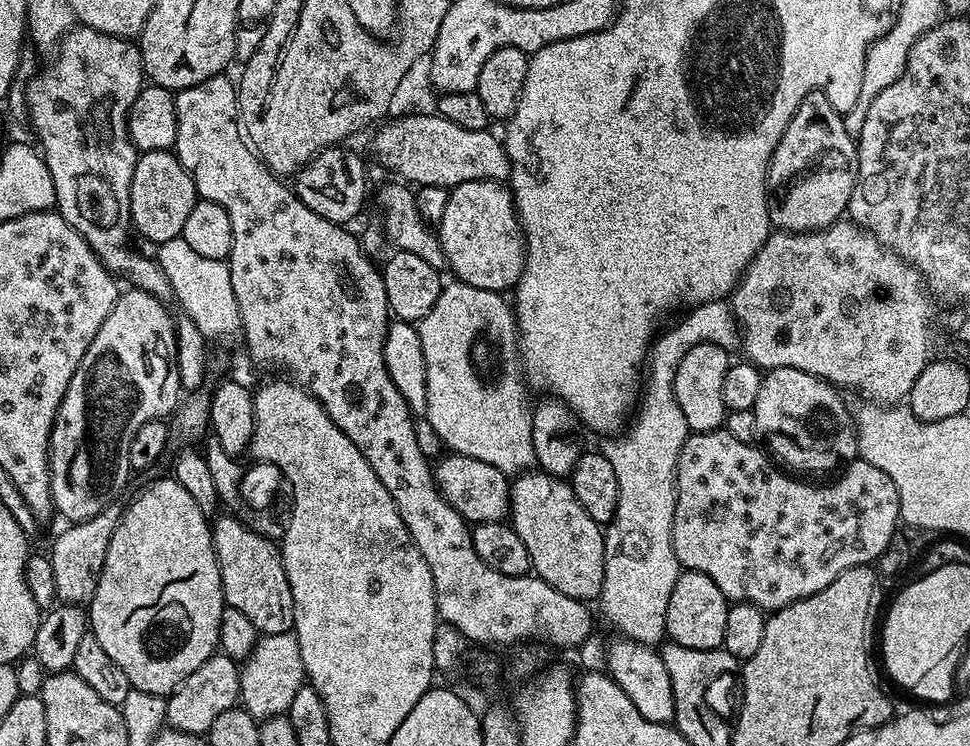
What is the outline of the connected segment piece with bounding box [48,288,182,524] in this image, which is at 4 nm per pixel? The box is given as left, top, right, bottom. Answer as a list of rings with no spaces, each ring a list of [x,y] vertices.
[[[132,288],[128,292],[121,291],[116,298],[114,310],[106,314],[106,322],[102,322],[98,334],[94,334],[94,342],[90,342],[90,350],[82,358],[78,370],[74,370],[74,378],[70,378],[70,386],[66,386],[66,394],[58,406],[56,421],[50,434],[50,446],[48,447],[48,461],[50,462],[50,490],[52,491],[52,506],[57,513],[65,516],[65,521],[73,524],[81,524],[84,520],[94,518],[109,504],[117,499],[116,495],[128,484],[128,476],[132,472],[130,466],[130,441],[134,439],[134,434],[144,423],[151,420],[168,418],[175,413],[178,407],[178,401],[182,396],[180,379],[178,378],[178,366],[176,365],[176,326],[177,321],[172,320],[172,316],[167,312],[165,301],[158,297],[143,292],[141,288]]]

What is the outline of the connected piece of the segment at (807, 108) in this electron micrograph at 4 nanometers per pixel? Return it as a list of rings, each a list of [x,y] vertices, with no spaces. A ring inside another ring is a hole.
[[[811,92],[798,106],[790,126],[772,151],[768,167],[768,219],[777,229],[786,232],[817,232],[841,219],[848,211],[850,194],[856,185],[856,140],[846,134],[844,117],[834,110],[823,92]]]

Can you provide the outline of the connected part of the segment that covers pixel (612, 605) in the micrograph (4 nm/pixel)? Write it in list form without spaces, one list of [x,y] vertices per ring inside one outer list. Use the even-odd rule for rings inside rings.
[[[707,300],[687,312],[680,324],[655,337],[638,407],[626,431],[605,439],[608,441],[602,445],[604,457],[614,466],[614,478],[618,478],[618,510],[604,533],[604,577],[598,600],[604,603],[605,618],[623,639],[649,646],[665,639],[666,606],[682,571],[674,554],[672,527],[676,467],[690,429],[684,416],[668,416],[674,374],[694,346],[713,344],[732,350],[738,344],[736,318],[724,300]]]

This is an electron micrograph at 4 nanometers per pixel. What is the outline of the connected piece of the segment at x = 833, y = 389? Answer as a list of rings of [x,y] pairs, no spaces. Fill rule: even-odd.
[[[794,367],[771,368],[763,375],[757,401],[752,407],[756,429],[766,436],[776,432],[790,434],[798,430],[800,418],[804,420],[810,416],[810,424],[816,424],[824,430],[838,430],[850,434],[848,420],[853,413],[847,408],[838,392],[839,389],[828,381],[819,376],[806,374],[805,371],[796,370]]]

